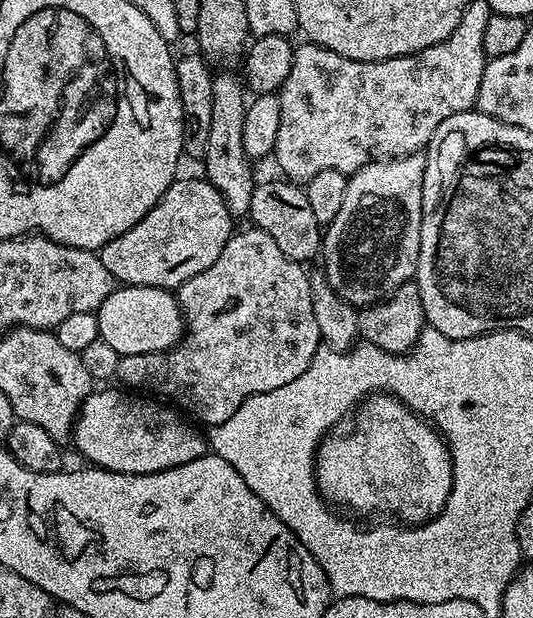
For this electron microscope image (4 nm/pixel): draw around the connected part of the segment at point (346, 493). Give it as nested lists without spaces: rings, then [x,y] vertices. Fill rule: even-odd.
[[[386,392],[371,394],[368,398],[364,398],[354,411],[350,422],[351,427],[349,427],[344,434],[339,434],[340,432],[328,433],[323,441],[319,443],[318,450],[315,451],[315,486],[319,489],[319,495],[323,498],[323,501],[335,508],[344,506],[345,509],[352,510],[352,512],[347,511],[352,515],[392,514],[393,517],[400,518],[400,520],[395,520],[398,520],[403,524],[422,524],[430,522],[431,519],[438,516],[449,500],[449,496],[451,495],[451,485],[453,484],[451,451],[447,449],[447,444],[443,435],[440,434],[430,422],[424,420],[420,415],[416,414],[414,410],[409,409],[400,398],[395,397],[395,399],[389,400],[389,394]]]

